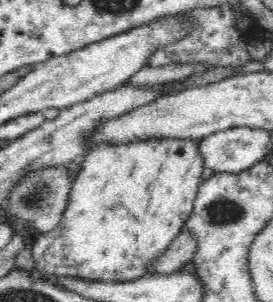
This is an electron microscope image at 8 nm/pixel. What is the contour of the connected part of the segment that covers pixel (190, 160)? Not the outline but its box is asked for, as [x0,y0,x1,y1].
[30,137,205,283]

